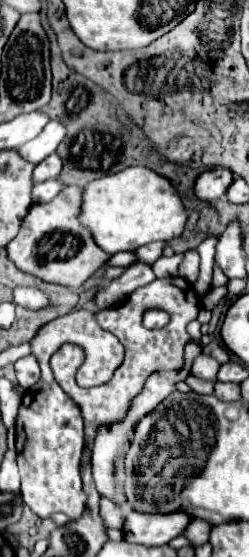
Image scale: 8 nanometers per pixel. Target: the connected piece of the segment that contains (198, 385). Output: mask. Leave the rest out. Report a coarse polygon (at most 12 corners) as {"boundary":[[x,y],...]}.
{"boundary":[[192,374],[184,380],[198,394],[212,394],[214,382],[198,380]]}

